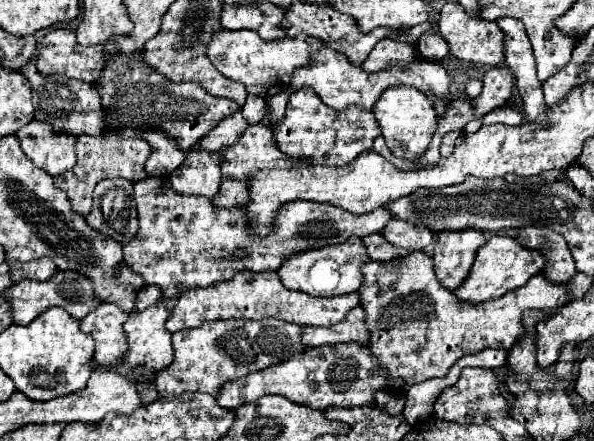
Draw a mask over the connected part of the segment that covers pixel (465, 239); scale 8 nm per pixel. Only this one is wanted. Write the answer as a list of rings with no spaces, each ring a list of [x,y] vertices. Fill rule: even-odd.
[[[442,231],[434,245],[434,273],[442,287],[454,291],[464,283],[476,251],[486,243],[482,231]]]

